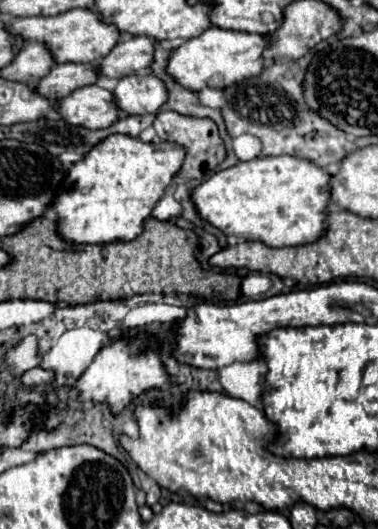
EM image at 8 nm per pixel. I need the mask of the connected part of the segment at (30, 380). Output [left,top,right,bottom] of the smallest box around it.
[21,367,53,387]

